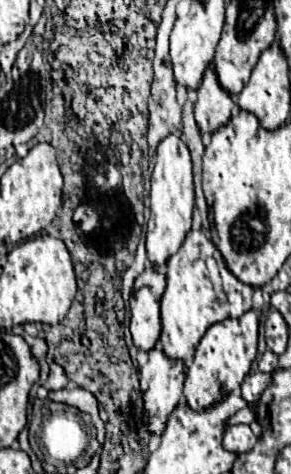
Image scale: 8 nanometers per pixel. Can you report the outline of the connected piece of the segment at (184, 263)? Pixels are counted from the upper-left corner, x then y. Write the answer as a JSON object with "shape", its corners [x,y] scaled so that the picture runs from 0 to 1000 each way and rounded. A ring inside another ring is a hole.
{"shape":[[[694,483],[646,487],[625,521],[577,546],[570,559],[570,614],[557,622],[550,656],[557,656],[557,741],[584,757],[625,757],[667,749],[667,736],[708,694],[749,677],[770,677],[784,669],[825,669],[832,660],[859,656],[866,648],[866,618],[873,605],[832,597],[770,555],[763,534],[742,525],[742,517],[701,496]],[[708,542],[735,542],[756,563],[763,580],[763,614],[735,614],[729,593],[715,584],[708,568]]]}

